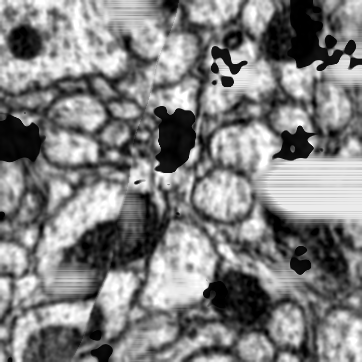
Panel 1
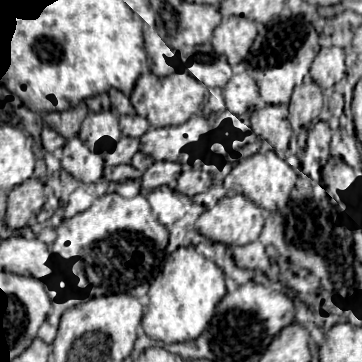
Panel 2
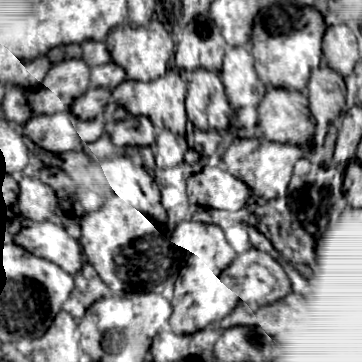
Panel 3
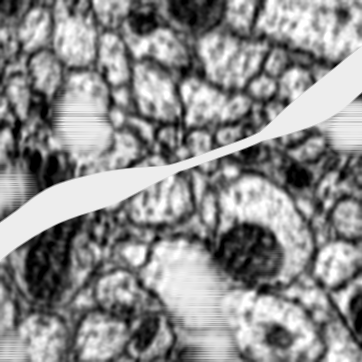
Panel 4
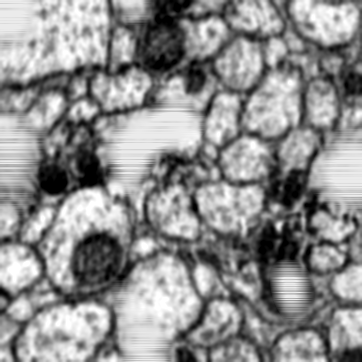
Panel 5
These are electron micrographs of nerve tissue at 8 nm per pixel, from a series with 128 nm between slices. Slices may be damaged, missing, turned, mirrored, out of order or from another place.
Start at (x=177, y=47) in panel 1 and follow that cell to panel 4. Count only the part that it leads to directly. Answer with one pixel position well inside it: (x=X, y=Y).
(x=235, y=63)

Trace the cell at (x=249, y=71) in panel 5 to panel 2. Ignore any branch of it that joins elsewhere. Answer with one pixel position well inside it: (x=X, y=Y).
(x=234, y=38)

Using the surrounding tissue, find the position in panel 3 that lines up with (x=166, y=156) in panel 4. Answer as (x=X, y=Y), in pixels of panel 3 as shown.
(x=203, y=167)

